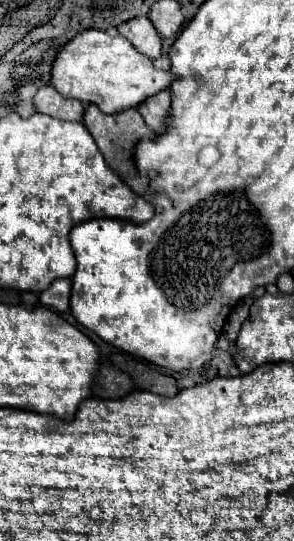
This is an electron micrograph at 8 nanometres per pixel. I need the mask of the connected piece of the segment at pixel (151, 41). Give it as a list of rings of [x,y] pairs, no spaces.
[[[148,16],[134,18],[134,20],[128,20],[126,24],[120,24],[118,32],[126,40],[130,40],[136,50],[140,50],[142,54],[150,56],[152,60],[162,56],[162,38],[156,32],[154,24],[148,20]]]

